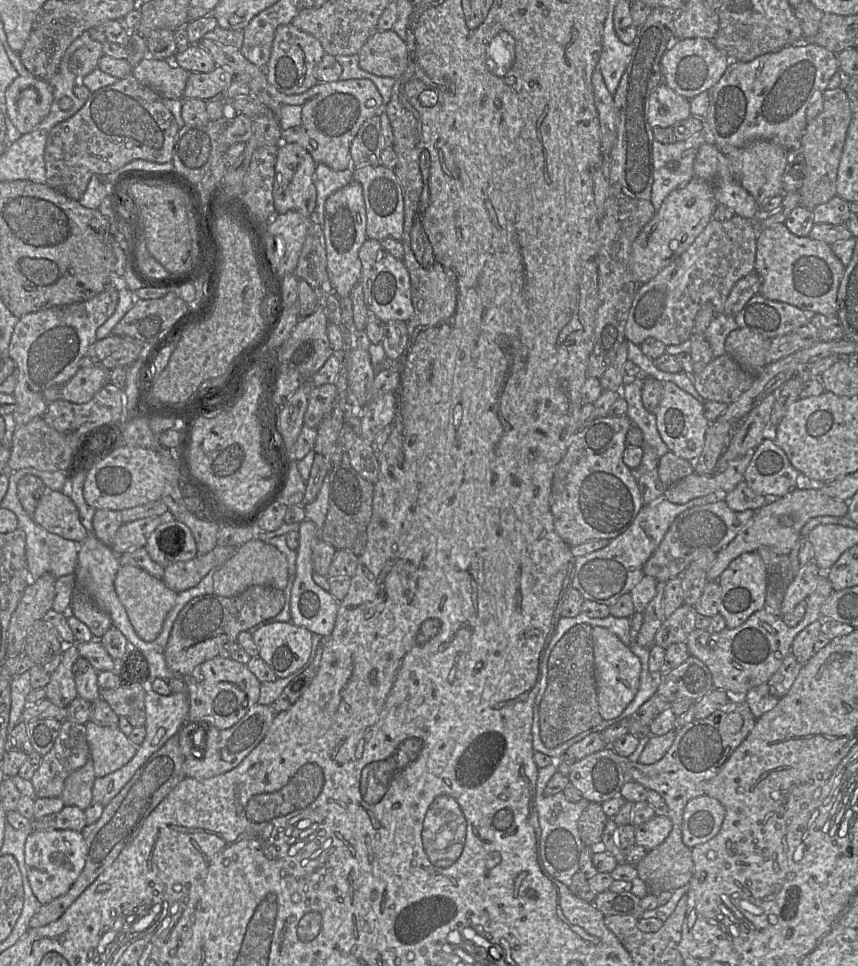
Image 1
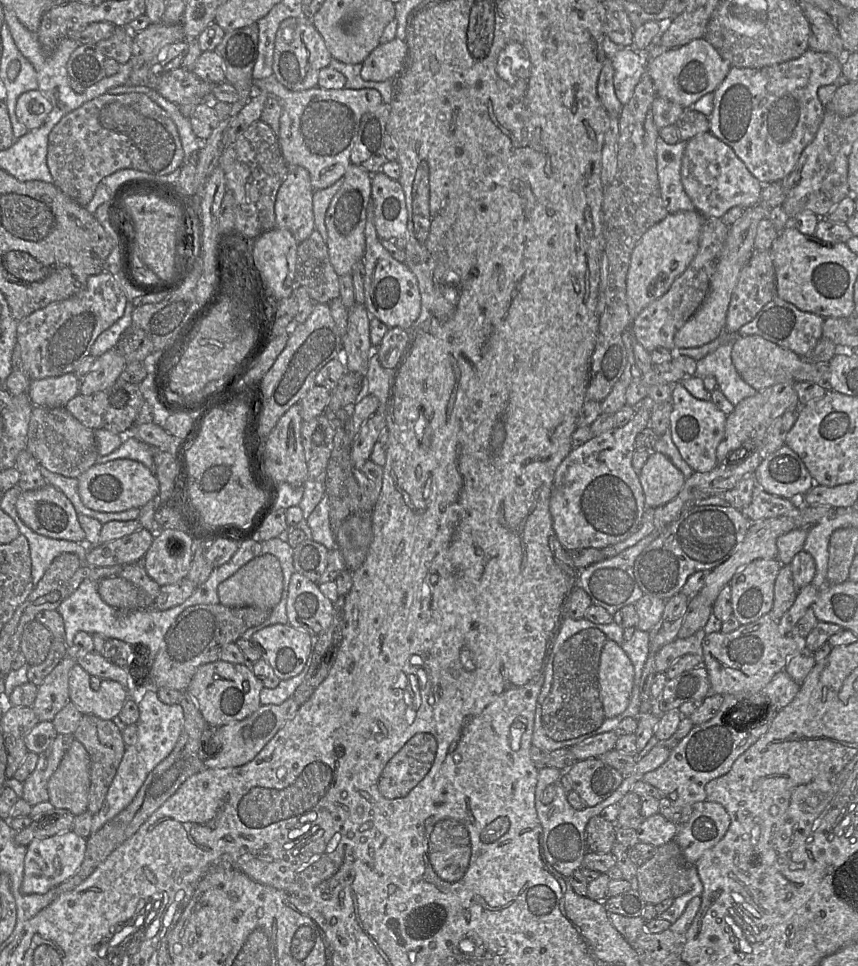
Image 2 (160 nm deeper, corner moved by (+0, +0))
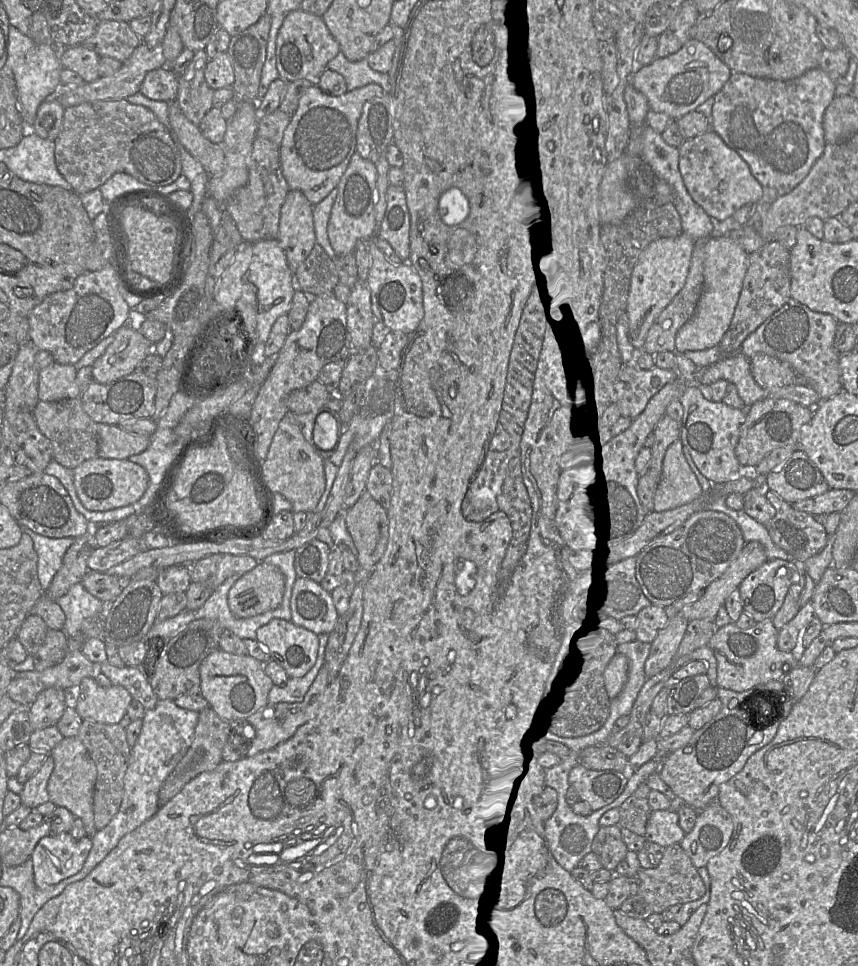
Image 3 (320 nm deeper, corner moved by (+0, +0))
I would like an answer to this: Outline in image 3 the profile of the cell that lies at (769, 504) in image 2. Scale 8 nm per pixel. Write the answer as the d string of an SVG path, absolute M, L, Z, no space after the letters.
M772 490L765 496L774 506L776 514L764 526L773 542L788 553L791 561L803 564L826 546L826 529L813 515L795 509Z

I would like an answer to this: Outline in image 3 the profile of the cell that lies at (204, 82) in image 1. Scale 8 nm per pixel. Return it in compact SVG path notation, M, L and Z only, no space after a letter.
M170 67L149 71L140 87L140 92L149 99L174 102L179 87L179 76Z

